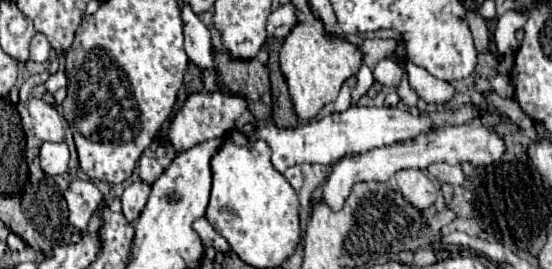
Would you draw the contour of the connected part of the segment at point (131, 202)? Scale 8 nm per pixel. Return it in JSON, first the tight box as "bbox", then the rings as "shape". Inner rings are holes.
{"bbox":[121,183,149,223],"shape":[[[131,183],[125,193],[121,195],[121,203],[123,203],[123,215],[125,219],[129,219],[131,223],[137,221],[137,217],[141,215],[143,207],[147,205],[147,199],[149,199],[149,193],[147,191],[147,185],[145,183]]]}

